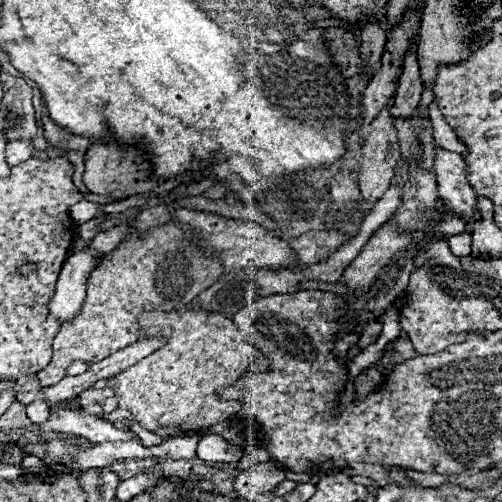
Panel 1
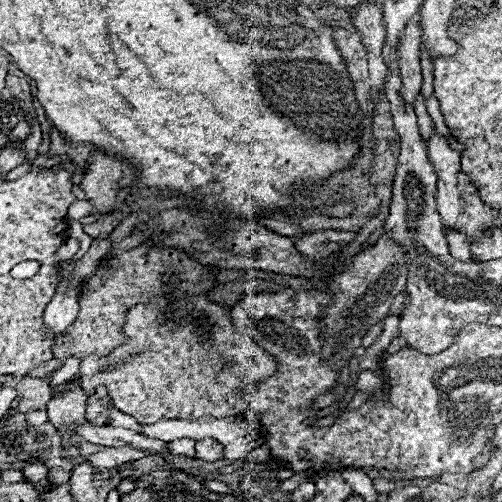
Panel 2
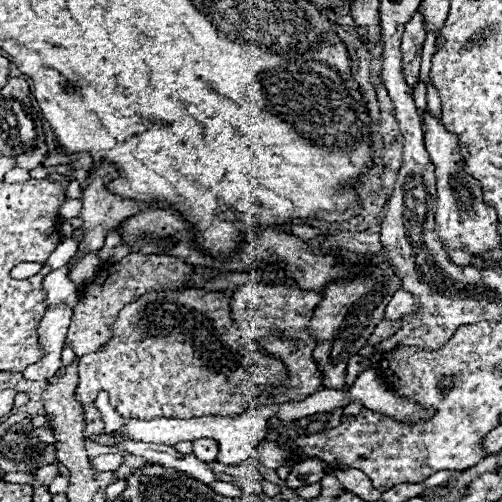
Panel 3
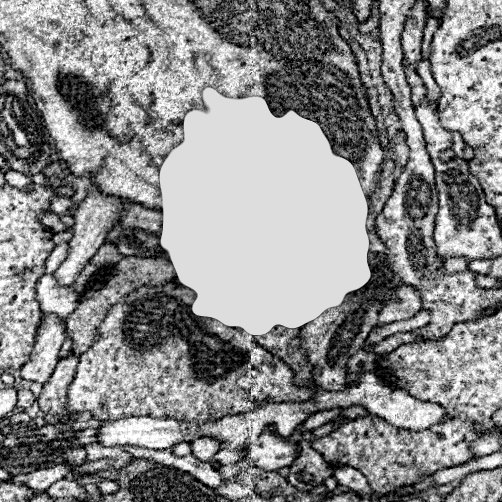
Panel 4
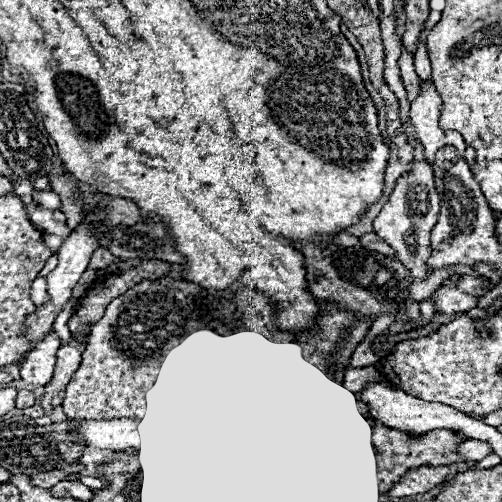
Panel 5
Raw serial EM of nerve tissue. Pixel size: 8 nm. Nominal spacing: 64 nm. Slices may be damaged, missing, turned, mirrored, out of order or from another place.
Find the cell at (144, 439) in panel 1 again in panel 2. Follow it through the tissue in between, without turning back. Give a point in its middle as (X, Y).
(116, 419)

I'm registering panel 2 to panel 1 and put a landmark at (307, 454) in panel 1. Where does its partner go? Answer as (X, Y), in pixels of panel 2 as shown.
(307, 454)

